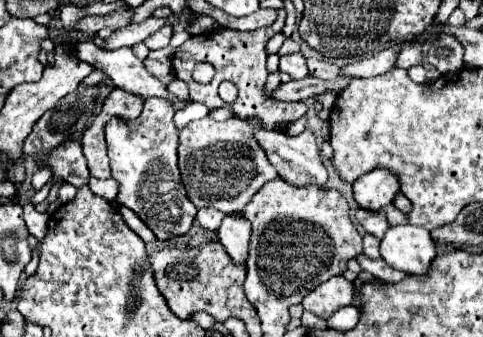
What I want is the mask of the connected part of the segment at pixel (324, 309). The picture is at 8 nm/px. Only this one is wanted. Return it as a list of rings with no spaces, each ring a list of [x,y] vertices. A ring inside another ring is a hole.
[[[336,276],[336,278],[330,278],[328,282],[320,284],[316,290],[312,290],[302,300],[302,306],[304,306],[304,310],[310,310],[316,316],[328,320],[338,308],[350,306],[354,296],[356,296],[354,284],[348,282],[344,276]]]

